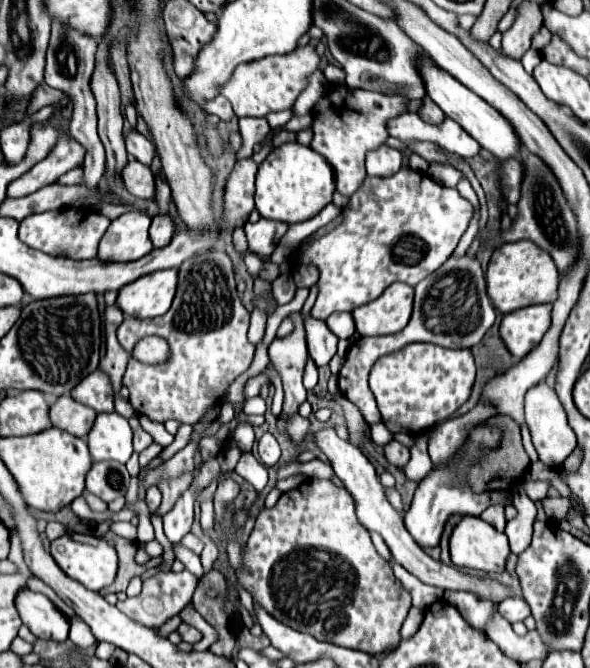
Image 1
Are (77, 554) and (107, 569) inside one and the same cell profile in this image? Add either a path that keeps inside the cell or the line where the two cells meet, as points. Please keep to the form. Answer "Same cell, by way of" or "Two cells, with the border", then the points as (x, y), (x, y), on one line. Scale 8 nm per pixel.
Same cell, by way of (92, 563)

